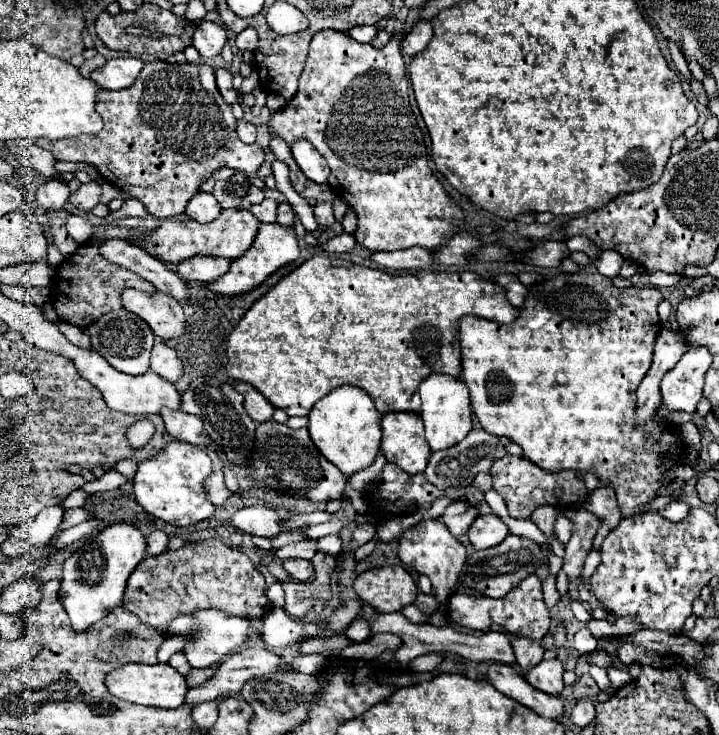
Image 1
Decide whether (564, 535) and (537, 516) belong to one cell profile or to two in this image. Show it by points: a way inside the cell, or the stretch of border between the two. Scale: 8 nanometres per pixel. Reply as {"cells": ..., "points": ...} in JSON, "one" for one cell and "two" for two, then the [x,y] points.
{"cells":"two","points":[[556,538],[554,536],[553,531],[554,524],[561,515]]}

